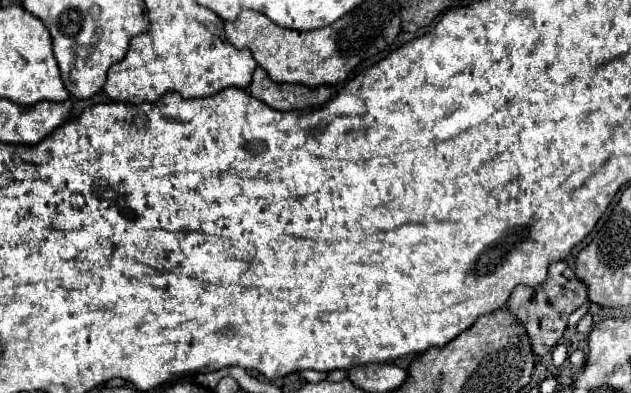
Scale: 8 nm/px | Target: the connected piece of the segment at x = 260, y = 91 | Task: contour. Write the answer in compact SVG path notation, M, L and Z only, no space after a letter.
M259 67L253 73L249 93L255 99L261 99L263 103L267 103L269 107L279 109L279 111L315 107L315 105L323 105L331 99L329 85L307 87L307 85L299 85L299 83L275 83Z

